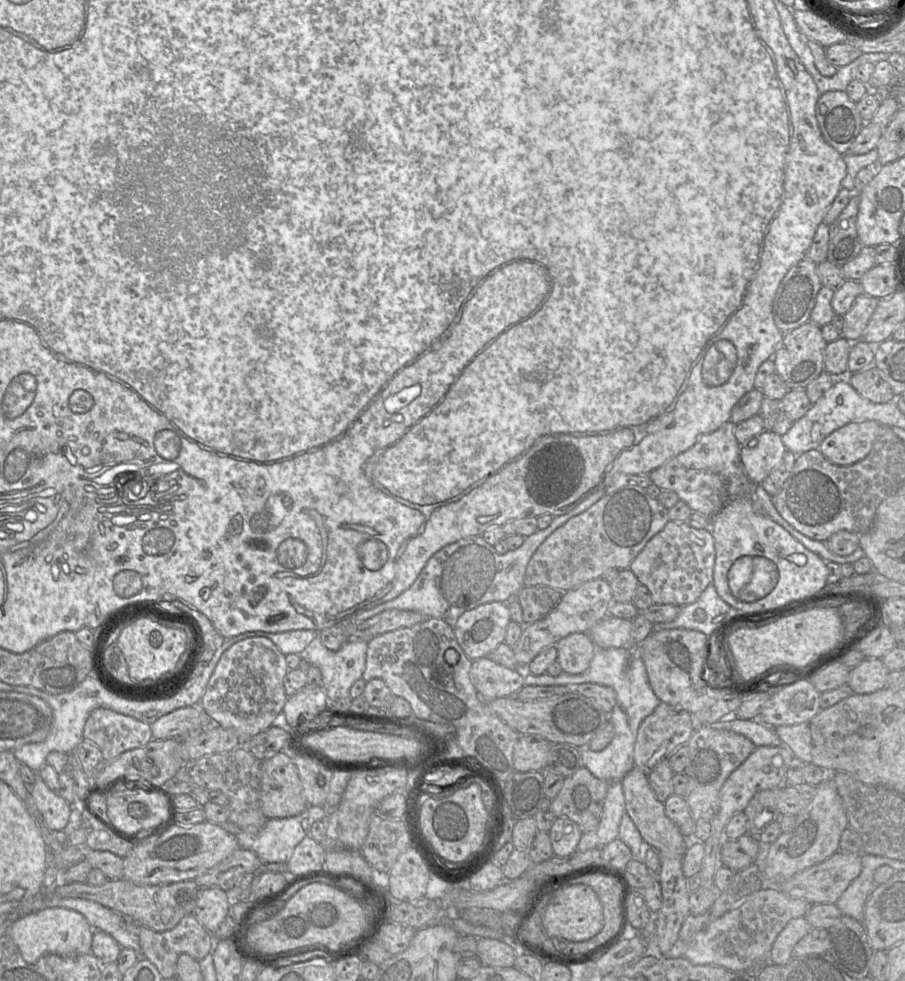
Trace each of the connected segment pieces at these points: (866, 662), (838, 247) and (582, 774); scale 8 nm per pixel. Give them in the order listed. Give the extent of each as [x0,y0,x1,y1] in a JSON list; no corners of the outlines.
[[847,658,889,694],[826,192,863,267],[552,766,608,834]]

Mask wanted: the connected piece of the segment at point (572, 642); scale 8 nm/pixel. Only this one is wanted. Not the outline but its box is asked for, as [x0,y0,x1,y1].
[556,632,597,675]

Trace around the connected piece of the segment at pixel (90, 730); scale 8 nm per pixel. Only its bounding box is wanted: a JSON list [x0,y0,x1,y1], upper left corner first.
[83,708,153,762]

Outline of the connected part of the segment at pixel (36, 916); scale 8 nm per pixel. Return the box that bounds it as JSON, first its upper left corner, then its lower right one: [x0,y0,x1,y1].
[4,907,94,964]

